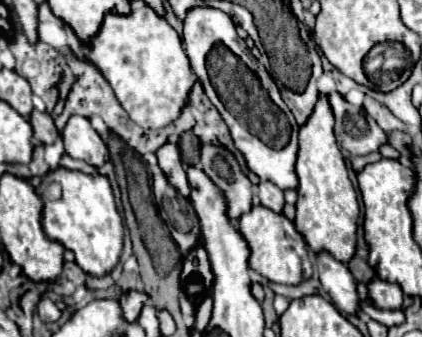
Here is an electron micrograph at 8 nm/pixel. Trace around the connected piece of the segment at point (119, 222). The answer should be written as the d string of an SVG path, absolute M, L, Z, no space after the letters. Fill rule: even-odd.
M53 169L43 183L39 185L37 193L43 199L43 231L49 239L59 241L65 249L73 251L77 265L95 277L103 277L115 269L119 263L121 251L123 251L123 219L117 211L117 203L113 197L111 183L105 175L93 173L85 175L81 171L69 171L69 169ZM51 183L61 185L61 197L51 199L47 195L47 189Z

